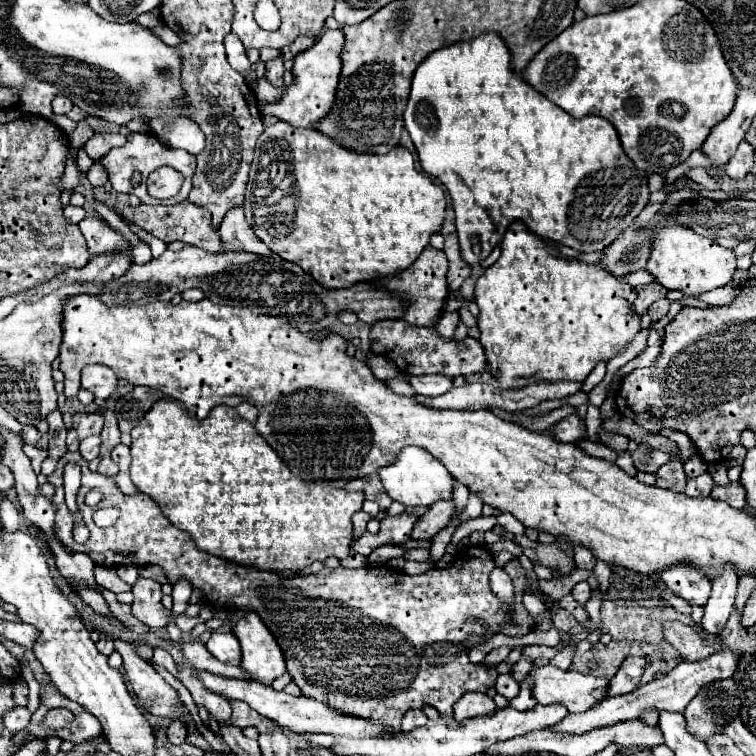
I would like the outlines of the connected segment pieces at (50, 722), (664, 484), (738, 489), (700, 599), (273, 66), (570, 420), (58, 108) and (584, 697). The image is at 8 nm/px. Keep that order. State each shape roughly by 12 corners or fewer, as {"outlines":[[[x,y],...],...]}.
{"outlines":[[[52,709],[44,725],[50,729],[68,725],[74,717],[66,709]],[[674,457],[656,473],[656,487],[684,493],[684,465]],[[738,481],[715,484],[710,496],[735,509],[746,504],[746,491]],[[684,565],[666,569],[660,579],[678,597],[700,607],[710,581]],[[282,59],[266,63],[266,77],[274,87],[284,87]],[[578,415],[562,419],[552,429],[560,443],[582,439],[584,425]],[[66,95],[52,99],[54,113],[66,115],[74,105]],[[534,667],[534,697],[588,711],[608,697],[604,677]]]}

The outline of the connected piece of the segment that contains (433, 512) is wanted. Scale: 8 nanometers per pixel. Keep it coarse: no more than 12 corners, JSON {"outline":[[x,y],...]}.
{"outline":[[454,501],[434,503],[414,525],[412,539],[430,541],[454,513]]}

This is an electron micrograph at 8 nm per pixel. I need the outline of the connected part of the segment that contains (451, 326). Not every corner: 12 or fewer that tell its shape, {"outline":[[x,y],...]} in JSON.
{"outline":[[444,313],[436,323],[442,337],[454,337],[458,313]]}

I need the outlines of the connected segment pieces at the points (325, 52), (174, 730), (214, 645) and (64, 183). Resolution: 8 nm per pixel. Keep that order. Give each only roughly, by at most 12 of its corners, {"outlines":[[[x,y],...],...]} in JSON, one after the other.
{"outlines":[[[342,29],[294,57],[292,85],[260,103],[292,127],[330,111],[342,67]],[[180,721],[166,729],[168,743],[186,743],[186,727]],[[212,633],[208,651],[228,665],[240,665],[234,633]],[[70,149],[66,171],[58,183],[60,191],[74,191],[80,183],[76,151]]]}

